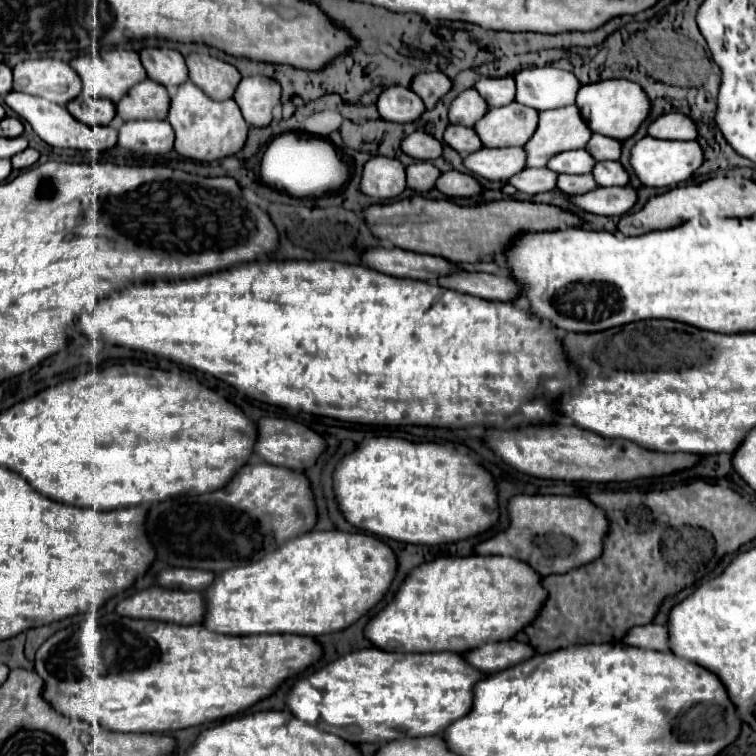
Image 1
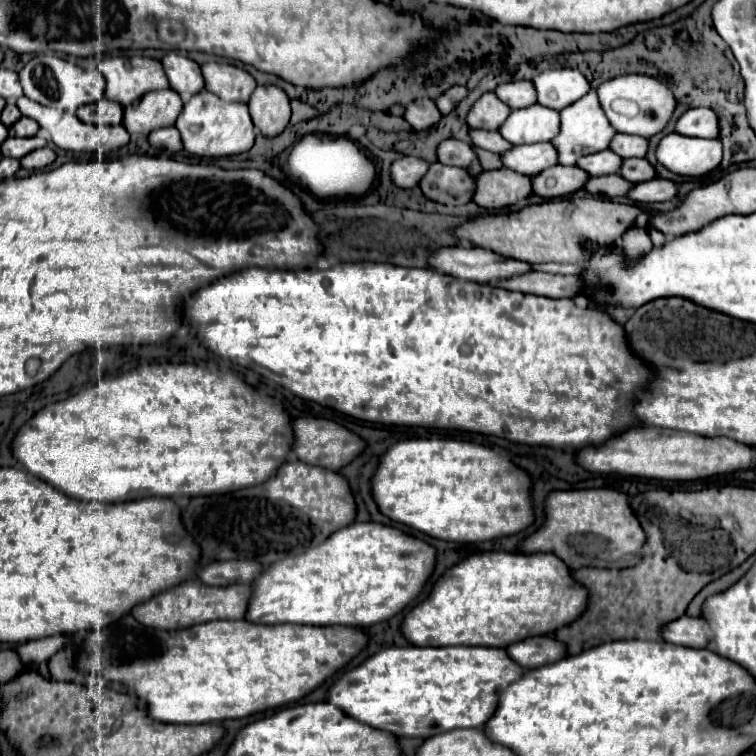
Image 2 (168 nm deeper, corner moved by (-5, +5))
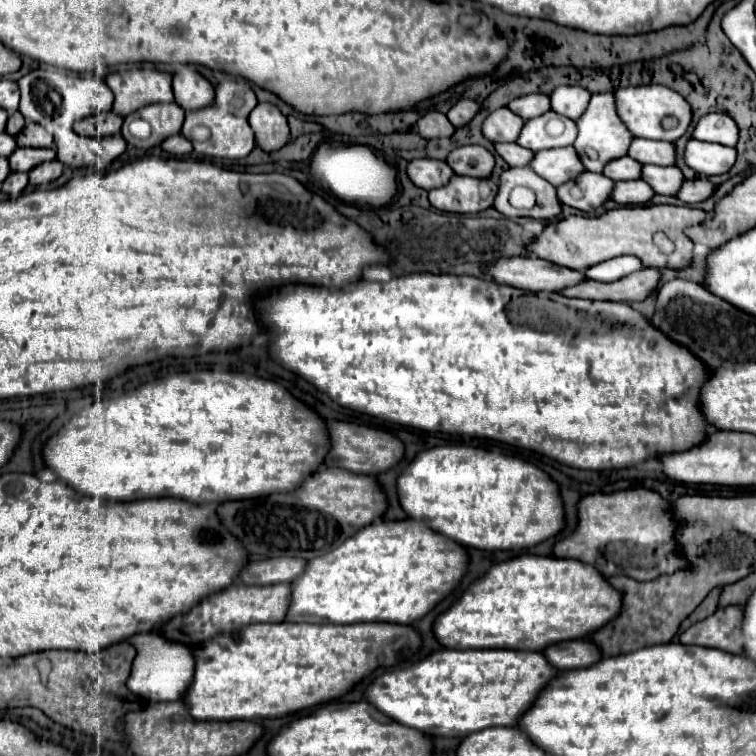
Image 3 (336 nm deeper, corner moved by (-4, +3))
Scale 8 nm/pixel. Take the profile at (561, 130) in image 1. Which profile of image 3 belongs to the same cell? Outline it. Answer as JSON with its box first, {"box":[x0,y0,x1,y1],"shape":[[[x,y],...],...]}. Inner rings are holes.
{"box":[575,93,635,173],"shape":[[[613,93],[593,95],[587,111],[583,113],[581,119],[577,119],[577,127],[579,127],[579,135],[575,141],[575,149],[581,157],[581,161],[585,163],[587,171],[595,171],[595,173],[601,173],[603,165],[607,165],[609,161],[627,155],[627,149],[629,149],[631,141],[635,139],[631,135],[631,131],[625,129],[621,117],[615,111],[615,95]],[[591,151],[595,151],[595,155],[591,155]]]}

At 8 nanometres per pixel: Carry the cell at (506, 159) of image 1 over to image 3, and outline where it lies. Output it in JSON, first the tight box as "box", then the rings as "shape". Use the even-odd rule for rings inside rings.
{"box":[531,147,585,187],"shape":[[[573,147],[545,149],[535,153],[535,159],[531,161],[531,169],[555,187],[585,173],[583,163],[579,161],[579,155],[575,153]]]}

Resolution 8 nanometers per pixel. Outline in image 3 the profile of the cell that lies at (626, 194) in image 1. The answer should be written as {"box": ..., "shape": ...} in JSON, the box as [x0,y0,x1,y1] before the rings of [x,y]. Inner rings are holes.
{"box":[677,179,717,205],"shape":[[[695,179],[695,181],[685,181],[681,191],[677,193],[677,199],[681,199],[683,203],[689,205],[697,205],[709,197],[713,197],[717,185],[713,185],[709,179]]]}

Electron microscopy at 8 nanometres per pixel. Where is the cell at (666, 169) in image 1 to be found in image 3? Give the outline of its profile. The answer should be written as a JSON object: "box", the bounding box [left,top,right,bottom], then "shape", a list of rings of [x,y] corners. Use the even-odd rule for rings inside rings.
{"box":[685,139,737,177],"shape":[[[691,139],[687,143],[685,161],[699,175],[707,175],[707,177],[709,175],[723,175],[735,165],[737,153],[733,147]]]}

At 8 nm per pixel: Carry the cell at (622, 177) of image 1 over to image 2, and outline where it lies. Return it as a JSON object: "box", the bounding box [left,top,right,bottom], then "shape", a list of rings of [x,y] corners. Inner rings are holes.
{"box":[618,159,654,183],"shape":[[[624,159],[618,175],[628,179],[630,183],[648,181],[648,179],[654,177],[654,167],[646,159]]]}

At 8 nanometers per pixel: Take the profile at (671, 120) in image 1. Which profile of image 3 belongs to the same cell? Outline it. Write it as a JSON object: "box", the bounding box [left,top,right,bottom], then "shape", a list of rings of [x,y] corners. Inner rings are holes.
{"box":[693,113,739,147],"shape":[[[709,113],[697,123],[693,137],[699,141],[735,147],[739,141],[739,127],[731,117],[723,113]]]}

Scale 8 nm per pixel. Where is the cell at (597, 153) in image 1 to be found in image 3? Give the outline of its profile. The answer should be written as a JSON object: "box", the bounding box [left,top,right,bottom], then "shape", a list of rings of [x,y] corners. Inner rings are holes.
{"box":[629,139,675,165],"shape":[[[635,139],[629,147],[629,157],[647,165],[675,165],[674,141],[649,141],[649,139]]]}

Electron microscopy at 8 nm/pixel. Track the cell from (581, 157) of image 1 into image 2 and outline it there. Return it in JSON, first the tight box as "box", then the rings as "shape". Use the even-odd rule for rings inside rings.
{"box":[576,149,622,175],"shape":[[[610,149],[600,151],[600,153],[592,153],[592,155],[582,155],[576,161],[576,165],[580,169],[584,169],[588,175],[610,175],[610,173],[616,173],[620,163],[622,163],[622,157],[618,157]]]}

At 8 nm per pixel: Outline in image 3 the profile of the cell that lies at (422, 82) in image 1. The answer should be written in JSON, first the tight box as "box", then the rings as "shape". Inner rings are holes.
{"box":[447,99,479,127],"shape":[[[461,99],[455,107],[451,107],[451,111],[447,113],[447,119],[455,125],[455,127],[465,127],[467,123],[471,123],[471,119],[479,113],[479,105],[471,99]]]}

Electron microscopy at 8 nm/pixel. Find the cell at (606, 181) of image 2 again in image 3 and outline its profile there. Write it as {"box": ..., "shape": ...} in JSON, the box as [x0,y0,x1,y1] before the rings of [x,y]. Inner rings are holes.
{"box":[613,181,655,205],"shape":[[[619,181],[613,191],[613,201],[619,205],[643,205],[653,199],[655,191],[643,181]]]}

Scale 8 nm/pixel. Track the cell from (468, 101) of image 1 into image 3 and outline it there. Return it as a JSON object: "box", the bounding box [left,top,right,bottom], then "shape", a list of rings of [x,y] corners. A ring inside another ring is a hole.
{"box":[483,107,525,143],"shape":[[[507,107],[493,111],[483,123],[483,135],[491,143],[515,143],[525,121]]]}

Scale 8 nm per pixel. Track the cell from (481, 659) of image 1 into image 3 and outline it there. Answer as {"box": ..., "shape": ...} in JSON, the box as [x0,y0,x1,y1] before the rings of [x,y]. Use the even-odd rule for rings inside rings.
{"box":[545,639,601,671],"shape":[[[587,639],[563,641],[557,645],[551,645],[545,649],[545,655],[549,663],[553,663],[561,671],[581,669],[583,665],[595,665],[595,661],[601,657],[597,645]]]}

